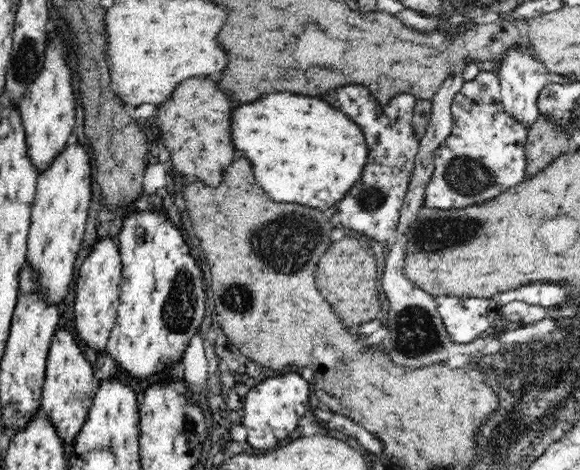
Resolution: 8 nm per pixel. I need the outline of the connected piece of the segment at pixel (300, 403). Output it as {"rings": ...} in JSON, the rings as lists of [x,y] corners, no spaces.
{"rings":[[[288,371],[284,377],[272,377],[258,383],[244,403],[242,425],[248,432],[248,443],[254,449],[272,450],[292,438],[291,433],[298,428],[298,421],[309,411],[308,394],[312,385],[299,373]]]}

